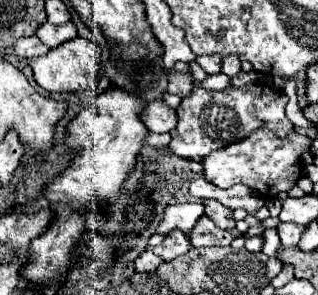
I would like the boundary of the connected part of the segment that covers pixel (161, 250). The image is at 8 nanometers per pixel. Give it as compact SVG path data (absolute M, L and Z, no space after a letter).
M172 231L172 233L168 235L168 239L166 239L162 245L154 247L152 251L154 251L156 255L160 255L164 261L172 261L172 259L176 259L178 255L184 255L190 247L192 247L192 245L190 245L190 241L184 237L182 231Z

